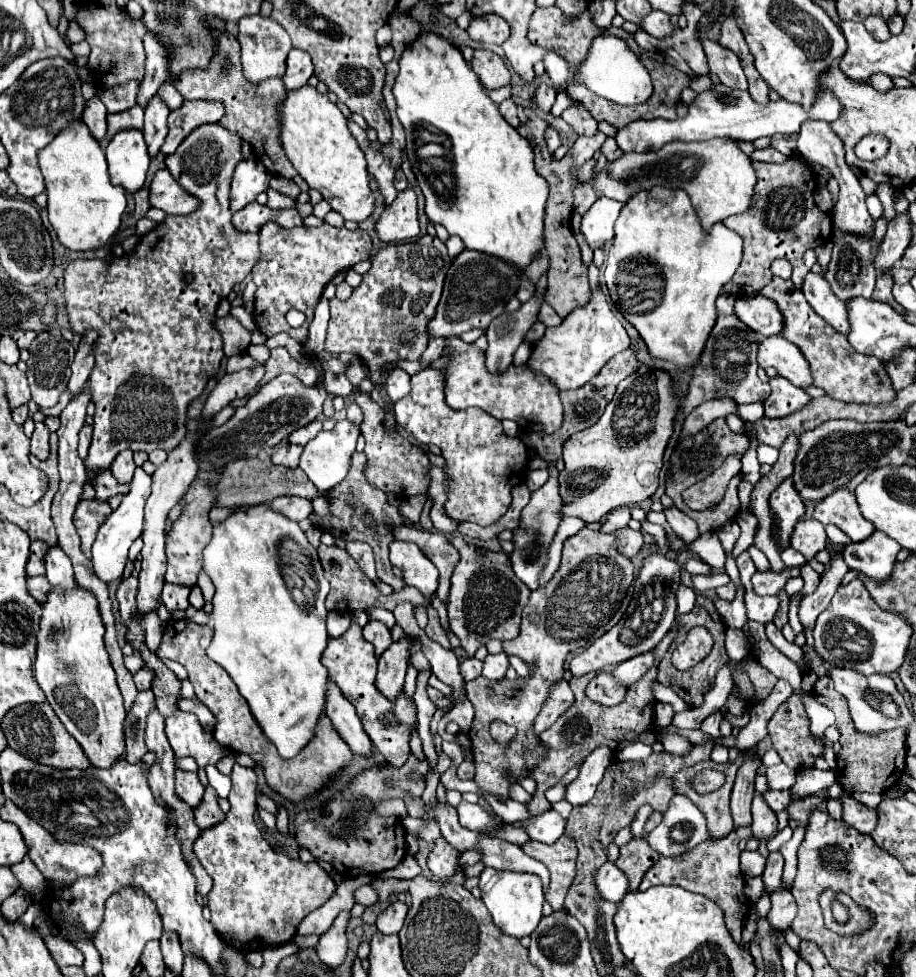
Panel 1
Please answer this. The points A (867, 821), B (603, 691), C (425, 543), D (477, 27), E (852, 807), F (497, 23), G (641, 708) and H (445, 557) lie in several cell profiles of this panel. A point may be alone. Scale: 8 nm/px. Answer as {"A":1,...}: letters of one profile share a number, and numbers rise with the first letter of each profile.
{"A":1,"B":2,"C":3,"D":4,"E":1,"F":4,"G":5,"H":3}

